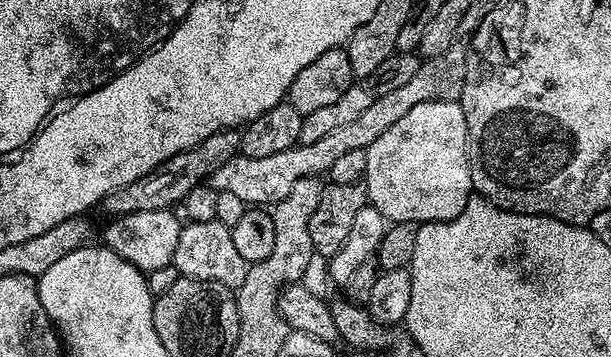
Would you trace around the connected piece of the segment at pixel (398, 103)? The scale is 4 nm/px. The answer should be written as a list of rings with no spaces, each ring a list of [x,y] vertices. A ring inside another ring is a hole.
[[[461,38],[454,39],[452,45],[444,53],[422,62],[413,77],[401,89],[392,89],[392,93],[377,96],[368,105],[366,112],[353,119],[349,125],[335,129],[320,137],[320,141],[311,143],[299,142],[296,147],[284,149],[284,153],[272,153],[272,157],[248,157],[236,154],[208,180],[209,186],[215,191],[232,193],[240,197],[247,205],[275,205],[295,188],[296,183],[305,178],[322,177],[330,172],[333,163],[351,149],[366,149],[381,137],[390,126],[396,125],[400,117],[405,117],[415,105],[424,105],[424,101],[458,101],[462,98],[464,81],[468,70],[468,47],[462,44]]]

